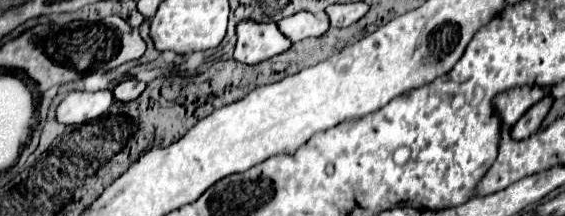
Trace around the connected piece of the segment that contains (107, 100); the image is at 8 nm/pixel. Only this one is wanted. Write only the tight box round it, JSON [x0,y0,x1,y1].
[57,90,113,126]

